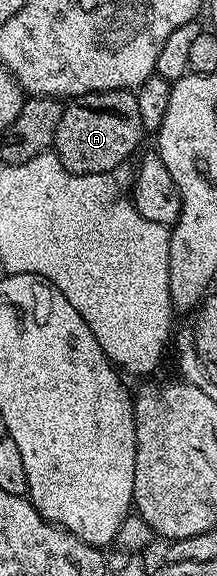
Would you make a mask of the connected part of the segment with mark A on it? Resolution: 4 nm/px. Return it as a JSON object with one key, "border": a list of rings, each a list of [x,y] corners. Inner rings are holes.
{"border":[[[116,88],[115,90],[107,90],[106,92],[88,92],[82,96],[74,96],[68,101],[61,109],[61,117],[59,118],[59,126],[55,130],[53,135],[53,146],[52,151],[56,152],[57,157],[61,165],[68,170],[68,172],[74,172],[82,176],[83,174],[109,174],[112,173],[112,168],[117,168],[133,151],[136,153],[138,151],[137,143],[140,142],[141,136],[145,132],[145,127],[143,126],[143,118],[139,118],[139,102],[137,101],[136,91],[127,88]]]}

